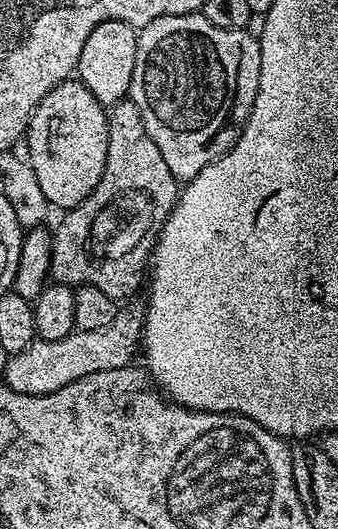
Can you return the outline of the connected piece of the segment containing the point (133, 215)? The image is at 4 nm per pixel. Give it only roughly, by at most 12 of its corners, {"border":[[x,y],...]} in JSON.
{"border":[[129,100],[96,188],[61,215],[49,277],[143,289],[179,179]]}

